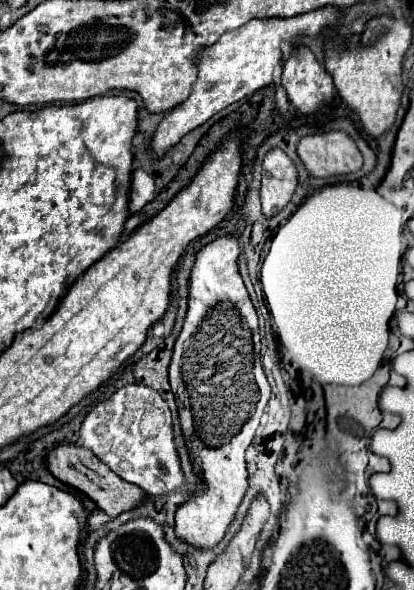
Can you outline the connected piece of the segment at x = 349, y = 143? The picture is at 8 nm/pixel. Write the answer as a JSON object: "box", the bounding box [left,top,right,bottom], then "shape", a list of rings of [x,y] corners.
{"box":[298,131,362,177],"shape":[[[344,131],[306,135],[298,143],[298,155],[314,177],[354,173],[362,167],[362,153]]]}

